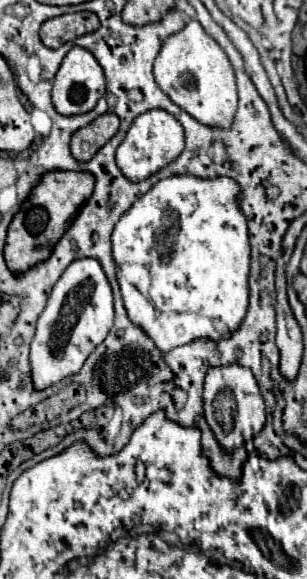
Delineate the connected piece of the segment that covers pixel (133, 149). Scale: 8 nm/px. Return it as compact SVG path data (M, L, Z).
M154 108L134 118L122 144L116 150L116 164L130 180L144 180L164 164L172 162L184 150L184 128L166 110Z

